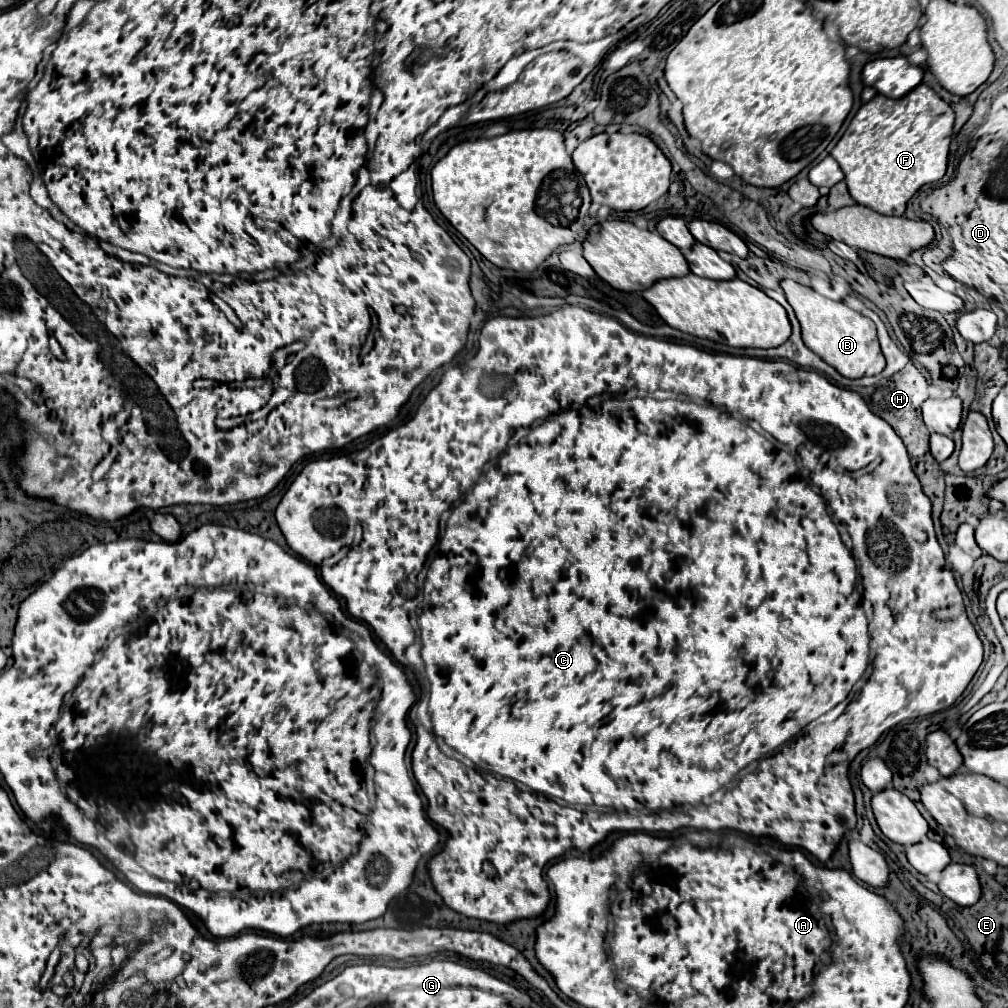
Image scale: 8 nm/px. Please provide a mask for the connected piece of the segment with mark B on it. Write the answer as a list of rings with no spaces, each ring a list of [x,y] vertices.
[[[782,280],[780,286],[802,326],[804,344],[812,352],[818,352],[818,356],[822,356],[822,360],[826,360],[826,364],[834,366],[846,378],[874,376],[884,370],[886,360],[882,356],[878,338],[876,338],[876,326],[870,318],[854,312],[852,308],[848,308],[842,302],[824,298],[818,292],[814,292],[812,288],[802,286],[794,280]]]

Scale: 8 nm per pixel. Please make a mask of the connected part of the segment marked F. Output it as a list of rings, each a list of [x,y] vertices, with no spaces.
[[[918,84],[910,94],[898,100],[878,94],[870,102],[860,106],[860,110],[850,120],[844,136],[832,148],[830,156],[842,168],[848,190],[858,204],[868,206],[884,216],[902,216],[908,200],[920,186],[938,182],[944,176],[948,146],[952,138],[952,124],[954,124],[952,108],[942,98],[938,98],[936,92],[926,84]]]

